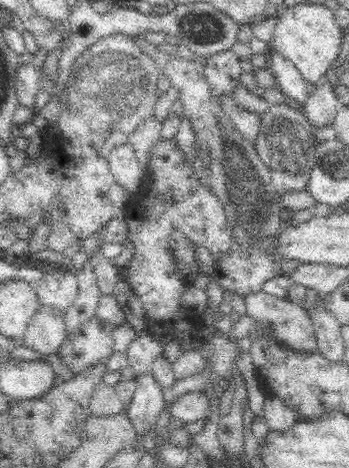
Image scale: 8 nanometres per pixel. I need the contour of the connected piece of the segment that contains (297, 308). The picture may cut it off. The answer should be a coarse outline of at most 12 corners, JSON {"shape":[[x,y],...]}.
{"shape":[[263,290],[244,296],[263,331],[316,348],[316,326],[297,300]]}

